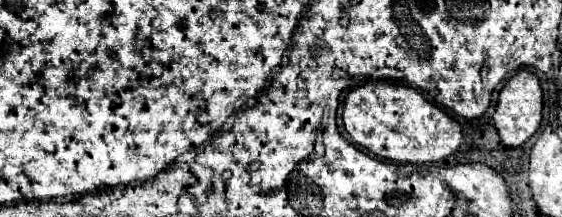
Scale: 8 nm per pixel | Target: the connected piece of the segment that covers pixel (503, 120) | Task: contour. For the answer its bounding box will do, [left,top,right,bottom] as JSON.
[493,70,543,148]

